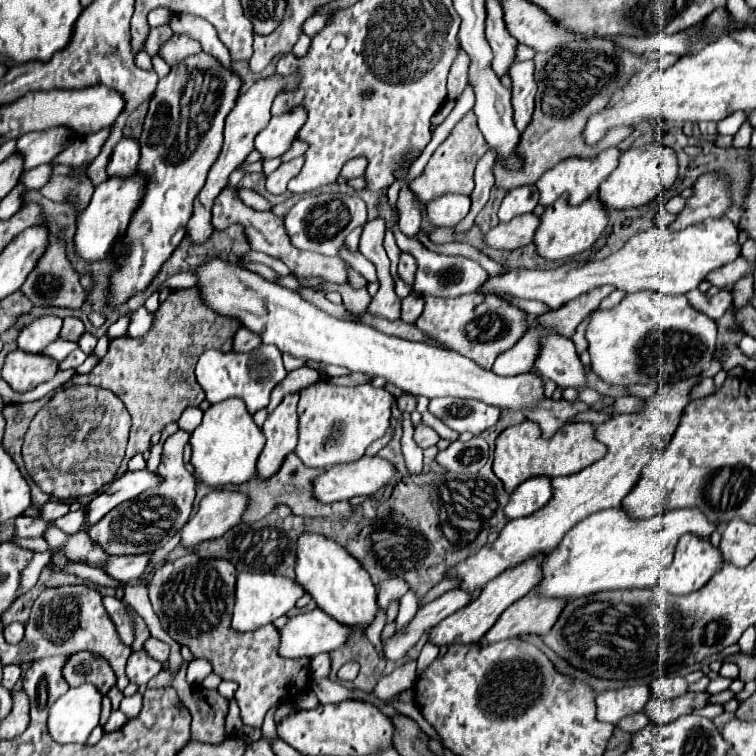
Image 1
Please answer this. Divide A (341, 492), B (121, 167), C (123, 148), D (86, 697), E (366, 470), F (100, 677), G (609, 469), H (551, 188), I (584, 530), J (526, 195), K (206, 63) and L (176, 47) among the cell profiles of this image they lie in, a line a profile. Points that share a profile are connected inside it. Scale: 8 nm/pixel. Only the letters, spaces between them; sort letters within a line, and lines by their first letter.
A E
B C
D
F
G
H
I
J
K
L

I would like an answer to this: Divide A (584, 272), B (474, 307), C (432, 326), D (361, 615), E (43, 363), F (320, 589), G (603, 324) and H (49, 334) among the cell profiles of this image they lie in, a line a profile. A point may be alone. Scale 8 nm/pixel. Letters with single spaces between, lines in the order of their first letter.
A
B C
D F
E
G
H

